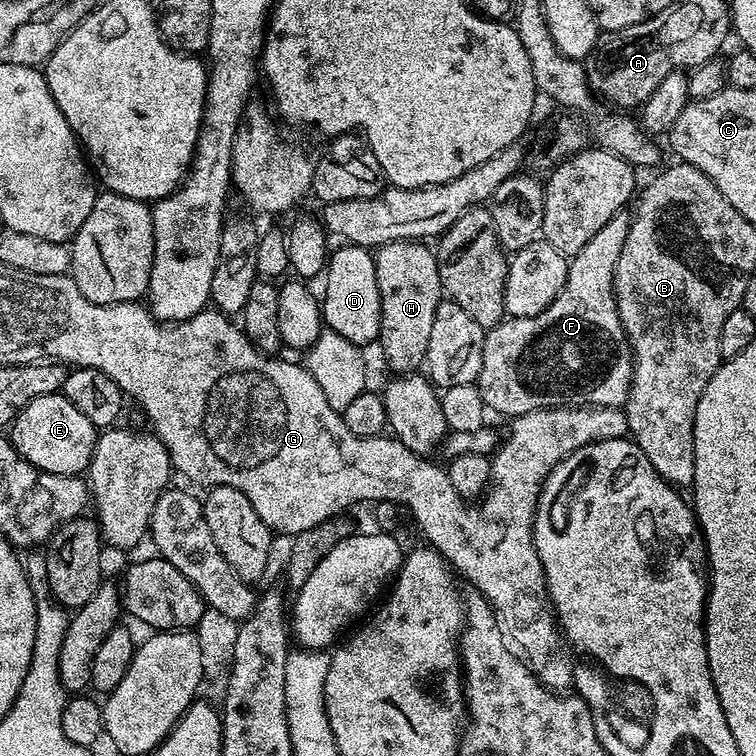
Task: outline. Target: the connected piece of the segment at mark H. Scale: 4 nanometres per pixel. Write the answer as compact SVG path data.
M395 240L375 249L376 277L380 295L378 347L396 374L412 374L428 359L430 329L442 299L436 253L419 240Z

